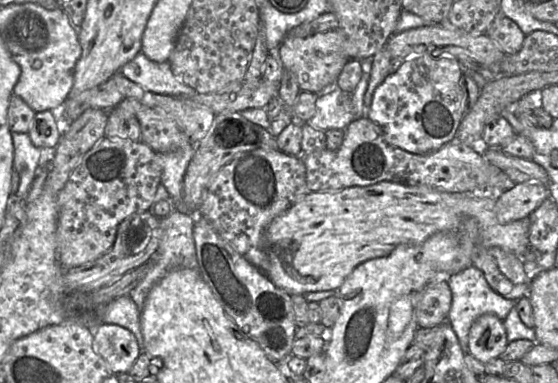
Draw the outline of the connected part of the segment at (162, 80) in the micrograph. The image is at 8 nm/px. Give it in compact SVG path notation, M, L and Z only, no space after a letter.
M143 53L137 54L117 73L139 85L144 92L174 97L192 97L197 94L173 75L168 61L156 63Z

